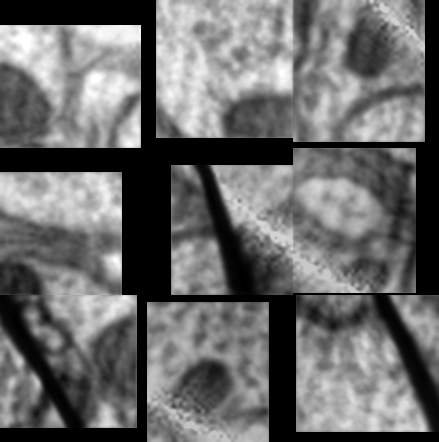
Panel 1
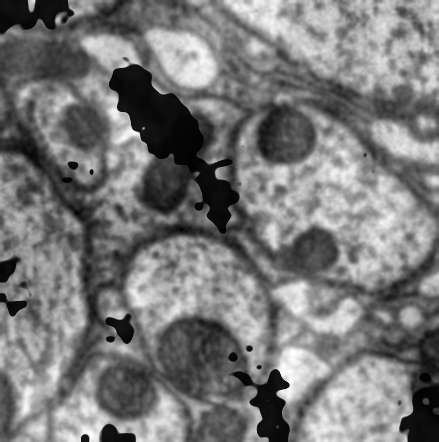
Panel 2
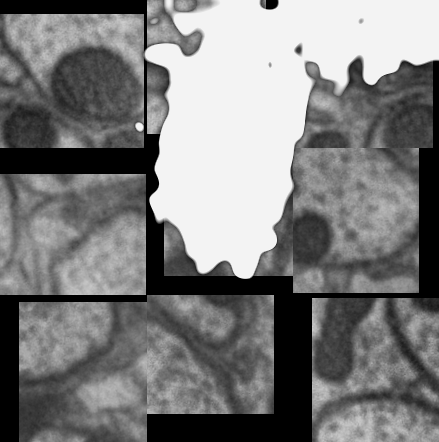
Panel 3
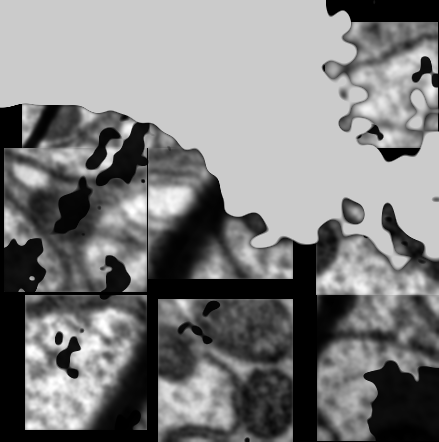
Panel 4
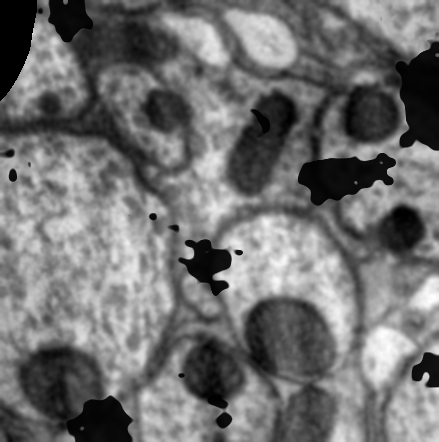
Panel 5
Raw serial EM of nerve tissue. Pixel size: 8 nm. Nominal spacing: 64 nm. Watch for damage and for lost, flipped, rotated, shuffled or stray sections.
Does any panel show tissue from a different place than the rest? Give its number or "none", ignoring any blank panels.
none

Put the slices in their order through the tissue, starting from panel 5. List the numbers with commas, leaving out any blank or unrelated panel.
5, 2, 1, 3, 4

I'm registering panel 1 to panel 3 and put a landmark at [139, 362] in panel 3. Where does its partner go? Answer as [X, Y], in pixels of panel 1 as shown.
[296, 189]

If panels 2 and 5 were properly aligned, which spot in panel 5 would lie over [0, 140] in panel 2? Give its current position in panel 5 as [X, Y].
[81, 126]

